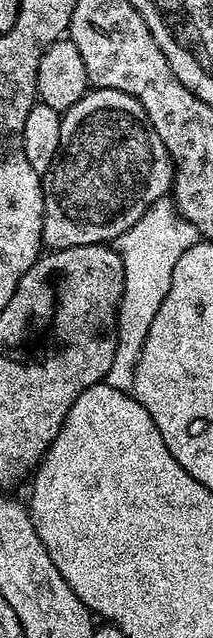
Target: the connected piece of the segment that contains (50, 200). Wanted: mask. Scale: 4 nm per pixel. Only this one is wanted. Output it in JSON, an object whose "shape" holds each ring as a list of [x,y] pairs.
{"shape":[[[92,88],[60,117],[56,159],[42,176],[43,247],[55,250],[119,240],[155,200],[171,193],[173,175],[170,154],[143,106],[122,90]]]}

